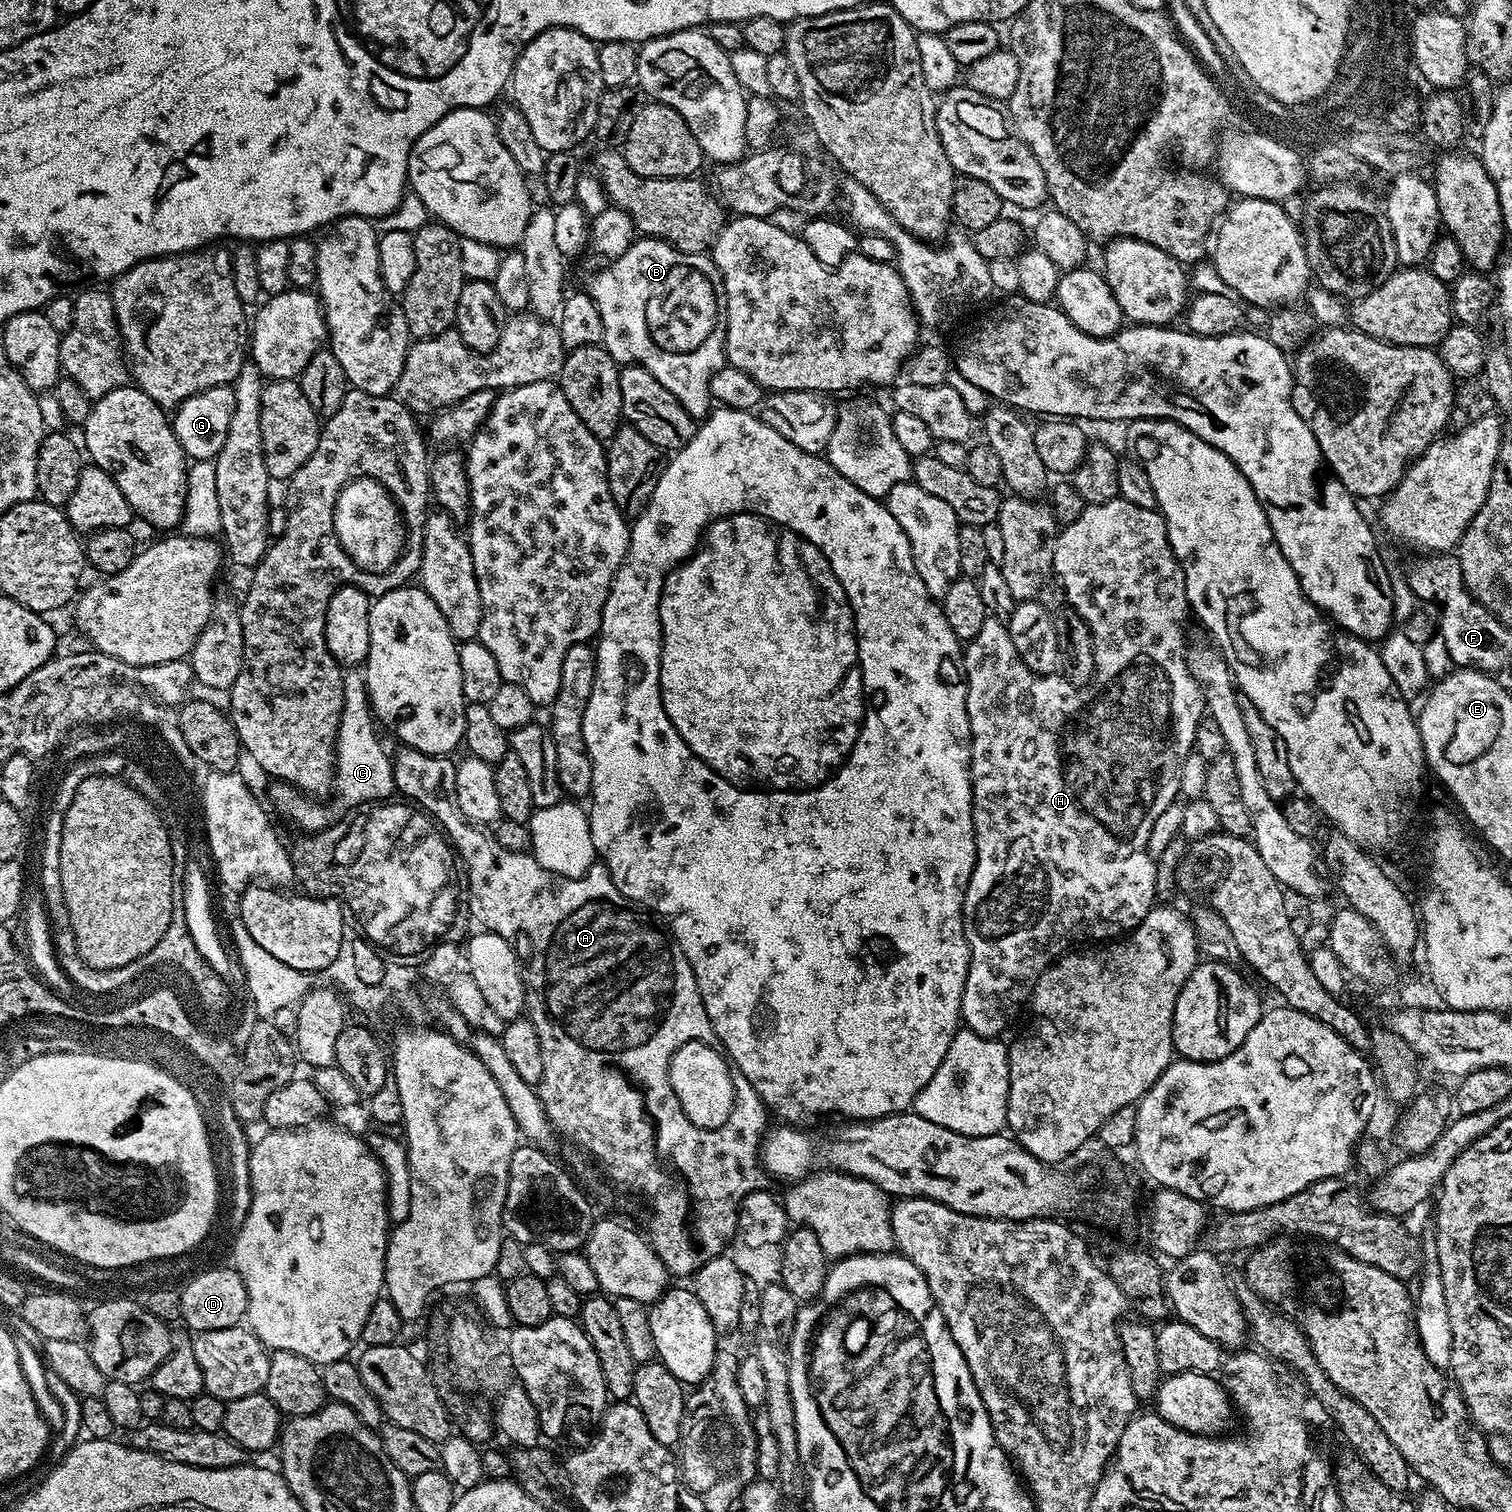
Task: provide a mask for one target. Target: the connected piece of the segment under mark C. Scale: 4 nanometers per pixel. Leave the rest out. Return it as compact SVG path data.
M359 671L344 672L344 705L340 714L340 725L336 731L334 753L334 793L348 810L356 810L369 802L384 802L388 795L396 792L389 753L384 753L376 737L377 725L368 703L368 690Z

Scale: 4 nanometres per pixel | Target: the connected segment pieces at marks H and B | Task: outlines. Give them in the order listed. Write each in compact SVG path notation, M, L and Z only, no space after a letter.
M1119 498L1110 502L1102 502L1101 504L1087 505L1082 514L1082 518L1078 518L1078 522L1070 522L1063 525L1059 529L1056 537L1056 567L1059 579L1064 585L1064 595L1067 603L1080 615L1083 620L1088 623L1094 638L1094 646L1096 647L1096 675L1086 688L1076 688L1070 682L1066 682L1066 678L1062 675L1040 676L1038 673L1032 673L1030 667L1022 662L1017 650L1014 648L1014 643L1008 637L1008 625L1003 619L989 618L986 622L982 622L982 630L978 630L978 638L967 641L963 645L964 653L964 681L968 683L966 690L966 714L970 718L970 734L972 735L972 753L970 754L970 778L972 779L972 817L974 818L974 838L976 839L976 865L972 871L972 877L968 883L968 889L964 895L964 933L968 939L968 949L970 950L970 966L966 974L966 986L962 994L962 1006L960 1014L963 1023L966 1025L967 1031L976 1032L979 1036L999 1037L1000 1031L1004 1028L1004 1012L1011 1010L1015 1004L1020 1004L1029 999L1030 989L1036 980L1047 970L1052 963L1059 960L1065 955L1079 940L1088 940L1084 942L1108 942L1113 938L1119 938L1132 931L1144 921L1146 914L1150 914L1150 910L1157 903L1156 899L1156 861L1153 856L1148 853L1148 839L1151 836L1151 828L1154 826L1155 819L1159 816L1164 816L1167 813L1167 808L1171 806L1172 799L1181 795L1179 788L1179 772L1183 764L1183 760L1193 751L1192 743L1194 742L1194 730L1198 728L1198 722L1206 715L1204 706L1204 695L1200 689L1200 684L1192 677L1188 669L1188 657L1186 655L1186 643L1184 644L1184 619L1190 616L1188 606L1188 595L1186 594L1186 578L1184 571L1179 562L1176 561L1176 556L1172 553L1172 547L1168 541L1168 531L1166 530L1166 522L1159 511L1151 508L1143 508L1142 506L1134 506L1130 502Z
M644 236L643 238L633 240L631 246L621 256L615 257L609 264L612 265L609 268L602 269L586 285L588 297L592 299L594 306L598 306L598 314L602 314L602 326L604 327L604 343L602 347L621 366L637 364L646 370L650 370L650 374L654 374L654 378L658 378L658 382L662 382L662 386L666 386L666 390L670 390L670 394L674 394L674 398L678 398L678 402L682 402L684 409L693 418L707 417L708 413L713 411L714 408L710 382L714 378L716 371L719 368L725 367L726 364L726 357L724 355L724 343L726 342L726 298L724 297L724 283L722 282L722 274L718 270L716 263L712 261L711 255L704 252L683 252L674 247L674 245L669 244L667 240L655 240L653 236Z

